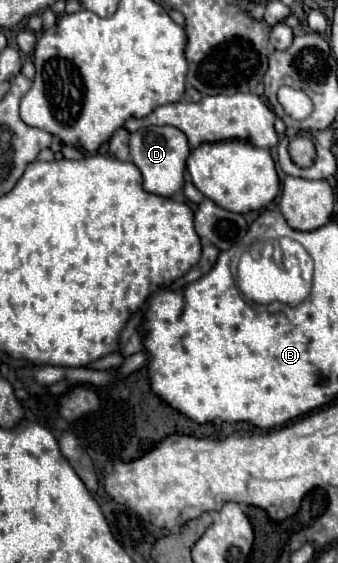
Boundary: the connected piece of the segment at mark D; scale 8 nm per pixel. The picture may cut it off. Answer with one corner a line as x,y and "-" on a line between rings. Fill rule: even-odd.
172,125
142,127
130,135
130,159
144,177
144,189
154,195
174,197
174,193
184,187
184,169
188,155
190,147
186,135

